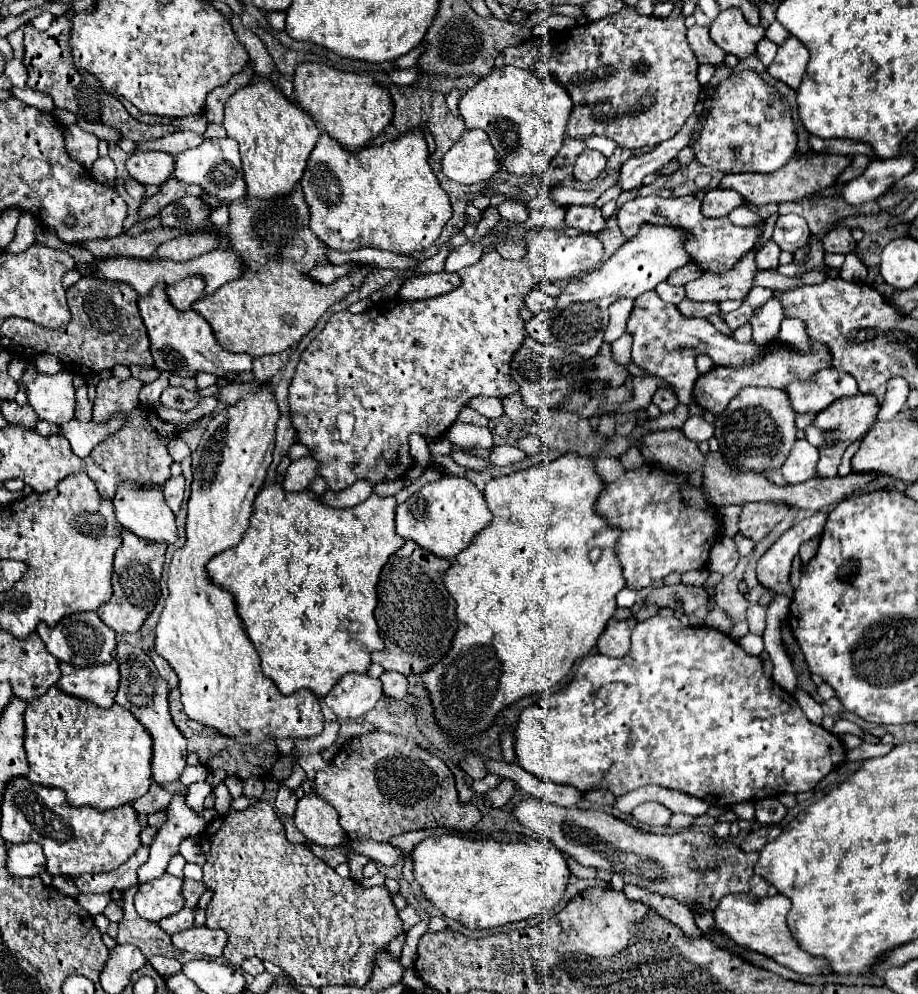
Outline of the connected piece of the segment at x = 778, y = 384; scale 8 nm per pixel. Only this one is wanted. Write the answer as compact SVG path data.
M811 339L811 349L801 351L801 349L793 349L791 345L775 341L775 343L767 345L765 355L757 363L753 363L749 367L737 367L735 369L735 367L715 365L705 375L699 375L699 379L697 379L695 387L693 387L693 399L703 411L719 415L719 413L725 411L729 401L745 387L773 387L773 389L785 391L791 383L809 381L821 369L829 369L831 365L833 365L831 363L831 351L829 351L829 345L825 345L825 343L817 343L817 341Z

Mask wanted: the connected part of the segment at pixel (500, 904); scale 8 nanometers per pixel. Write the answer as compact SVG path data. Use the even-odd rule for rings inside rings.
M497 831L485 839L467 839L459 835L427 837L411 851L415 879L423 889L423 895L443 911L445 917L459 921L469 929L491 929L513 921L531 919L543 913L553 913L561 901L567 881L569 867L561 851L539 839L525 837L519 833Z

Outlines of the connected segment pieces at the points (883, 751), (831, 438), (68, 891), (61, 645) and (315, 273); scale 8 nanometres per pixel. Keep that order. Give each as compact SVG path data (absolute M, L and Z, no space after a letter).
M861 743L855 749L847 751L847 761L857 761L857 759L869 759L869 757L881 757L887 755L893 749L893 745L871 745L871 743Z
M857 393L851 397L841 397L835 403L831 403L827 409L817 413L817 419L813 421L813 425L805 429L805 437L821 453L821 459L817 463L819 477L835 477L837 475L837 469L839 469L845 449L851 443L859 441L867 433L867 429L877 421L877 413L879 413L879 401L871 393Z
M53 877L53 883L51 883L51 887L53 887L53 889L57 889L59 893L67 895L67 897L73 897L73 899L79 895L77 887L73 885L73 881L71 881L69 877Z
M73 613L63 617L55 627L49 627L47 623L39 623L37 633L45 641L47 651L53 657L71 663L73 667L89 667L89 665L101 665L113 661L115 633L99 619L97 613Z
M345 263L345 265L323 265L323 267L315 267L309 275L313 279L317 279L319 283L333 283L333 279L345 275L349 269L353 269L355 263Z

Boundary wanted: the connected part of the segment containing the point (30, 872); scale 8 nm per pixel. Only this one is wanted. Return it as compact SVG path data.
M37 843L13 845L7 853L7 867L11 875L35 877L45 871L45 855Z

